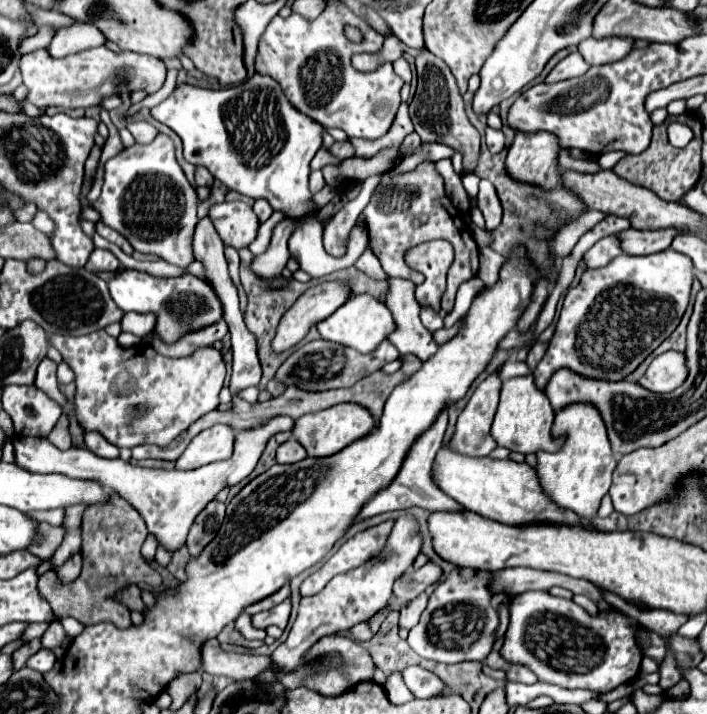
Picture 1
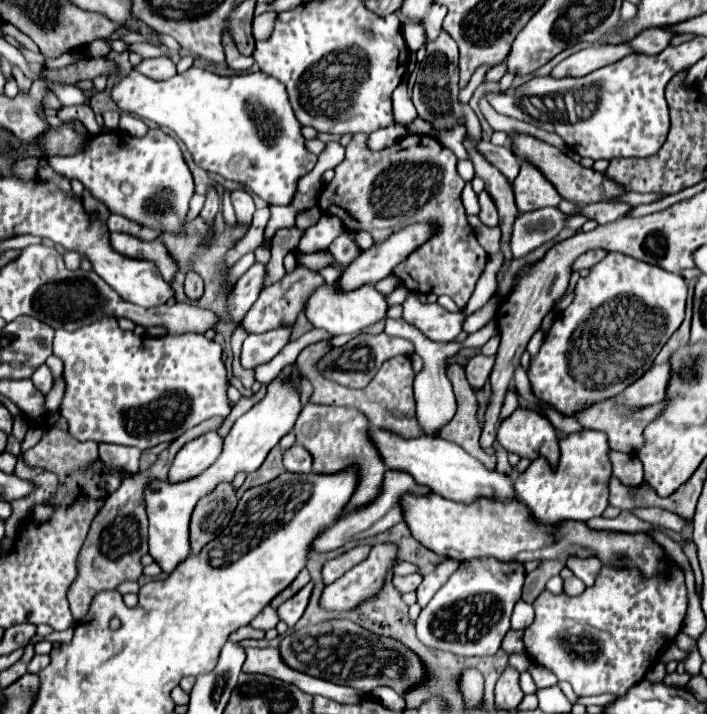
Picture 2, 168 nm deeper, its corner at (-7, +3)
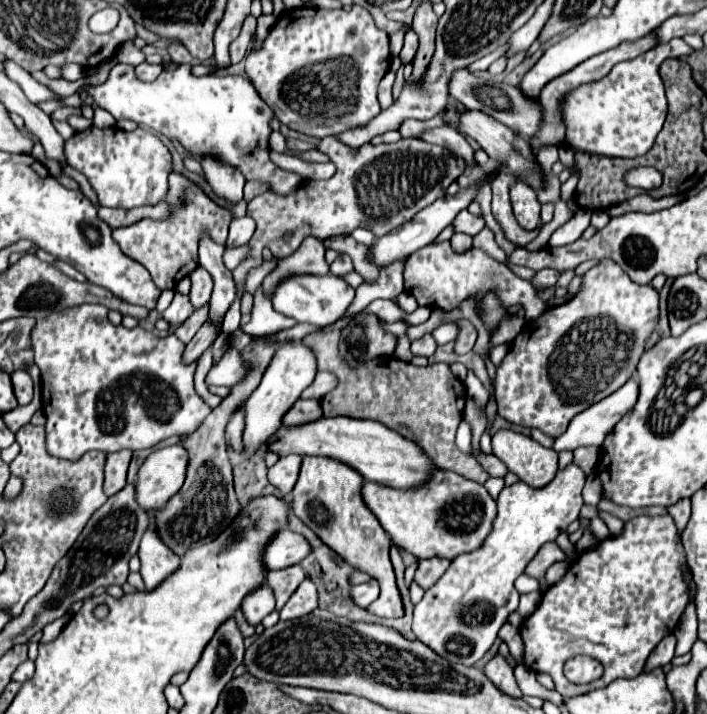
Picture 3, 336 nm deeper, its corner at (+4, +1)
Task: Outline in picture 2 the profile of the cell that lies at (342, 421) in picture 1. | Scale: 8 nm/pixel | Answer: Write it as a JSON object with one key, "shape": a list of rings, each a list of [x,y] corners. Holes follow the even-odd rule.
{"shape":[[[308,403],[302,407],[300,417],[294,425],[296,443],[300,443],[304,449],[310,451],[314,465],[312,471],[340,471],[352,463],[360,467],[360,489],[356,489],[356,495],[350,499],[348,509],[364,505],[364,501],[374,499],[378,495],[386,465],[382,463],[382,457],[378,455],[372,437],[370,437],[370,421],[364,413],[352,409],[352,407],[332,407],[332,405],[314,405]]]}

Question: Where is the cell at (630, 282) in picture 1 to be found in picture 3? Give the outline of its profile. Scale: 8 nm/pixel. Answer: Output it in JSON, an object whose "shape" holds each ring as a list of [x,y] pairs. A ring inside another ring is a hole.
{"shape":[[[603,259],[583,275],[581,291],[571,301],[547,309],[533,323],[525,323],[513,339],[509,353],[495,373],[499,415],[513,425],[539,429],[549,437],[563,435],[577,413],[605,399],[633,377],[637,361],[645,351],[645,341],[657,325],[657,317],[659,293],[651,285],[633,283],[615,261]]]}

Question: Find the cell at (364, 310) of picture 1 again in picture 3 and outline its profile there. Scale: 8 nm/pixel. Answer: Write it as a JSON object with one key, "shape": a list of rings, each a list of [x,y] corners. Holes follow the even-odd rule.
{"shape":[[[291,275],[281,279],[273,293],[271,293],[271,303],[273,309],[293,317],[297,323],[313,323],[313,325],[331,325],[335,323],[351,305],[355,297],[355,289],[345,283],[345,279],[335,277],[335,275]]]}

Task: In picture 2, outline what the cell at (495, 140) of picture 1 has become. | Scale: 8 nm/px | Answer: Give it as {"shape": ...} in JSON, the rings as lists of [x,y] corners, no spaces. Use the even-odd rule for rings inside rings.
{"shape":[[[480,143],[480,151],[484,151],[484,157],[494,163],[494,167],[498,167],[506,179],[514,181],[514,177],[518,175],[520,169],[520,161],[512,155],[512,151],[508,147],[500,147],[494,143]]]}

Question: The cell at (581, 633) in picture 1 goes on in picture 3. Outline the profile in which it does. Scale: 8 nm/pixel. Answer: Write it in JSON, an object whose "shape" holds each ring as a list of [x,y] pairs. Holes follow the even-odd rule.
{"shape":[[[671,515],[663,517],[635,517],[625,523],[619,535],[607,537],[595,547],[577,555],[577,559],[567,569],[565,577],[553,583],[541,597],[537,609],[523,621],[521,637],[525,643],[525,665],[533,671],[549,673],[555,681],[555,689],[563,697],[573,697],[589,693],[589,689],[599,689],[615,679],[633,679],[643,673],[649,653],[657,643],[673,633],[685,607],[691,599],[691,587],[685,581],[685,571],[689,571],[685,549],[681,545],[681,535]],[[589,655],[603,663],[605,673],[601,679],[589,685],[569,683],[563,675],[563,665],[569,657]]]}

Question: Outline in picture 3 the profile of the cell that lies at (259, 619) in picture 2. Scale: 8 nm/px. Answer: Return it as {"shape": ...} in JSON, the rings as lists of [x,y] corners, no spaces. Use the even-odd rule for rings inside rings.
{"shape":[[[263,581],[257,589],[253,589],[245,599],[243,599],[243,613],[249,621],[249,625],[261,623],[265,615],[269,615],[275,609],[275,597],[273,589],[269,587],[267,581]]]}

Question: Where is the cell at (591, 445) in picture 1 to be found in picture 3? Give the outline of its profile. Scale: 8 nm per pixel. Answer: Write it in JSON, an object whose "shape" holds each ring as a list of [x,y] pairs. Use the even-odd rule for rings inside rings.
{"shape":[[[571,463],[543,489],[529,489],[523,481],[505,487],[497,497],[497,517],[483,545],[455,557],[443,577],[429,587],[415,605],[415,637],[439,657],[453,663],[467,667],[477,663],[497,639],[501,625],[519,605],[519,593],[513,581],[525,571],[543,543],[555,541],[557,535],[579,517],[579,509],[583,507],[583,485],[585,473]]]}

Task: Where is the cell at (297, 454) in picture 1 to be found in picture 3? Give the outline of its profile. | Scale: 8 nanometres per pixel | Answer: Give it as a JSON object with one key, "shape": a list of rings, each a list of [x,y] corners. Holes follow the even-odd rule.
{"shape":[[[297,455],[281,457],[269,469],[269,483],[275,485],[283,495],[289,495],[291,489],[295,487],[295,483],[297,483],[299,467],[301,467],[301,457],[297,457]]]}

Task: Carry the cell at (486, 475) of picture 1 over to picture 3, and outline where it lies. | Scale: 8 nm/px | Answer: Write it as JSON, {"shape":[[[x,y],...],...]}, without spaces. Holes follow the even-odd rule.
{"shape":[[[321,417],[297,427],[281,425],[257,449],[259,457],[265,457],[267,453],[277,453],[279,457],[285,457],[291,453],[301,457],[305,455],[329,457],[349,465],[367,481],[383,483],[397,489],[419,485],[421,481],[425,481],[425,473],[429,469],[435,469],[429,457],[425,457],[425,453],[421,453],[409,439],[393,433],[391,429],[385,429],[385,425],[377,421],[357,421],[349,417]]]}

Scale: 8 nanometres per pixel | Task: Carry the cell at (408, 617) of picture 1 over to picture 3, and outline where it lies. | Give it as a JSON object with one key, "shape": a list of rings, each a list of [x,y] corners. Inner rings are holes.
{"shape":[[[433,557],[433,559],[423,559],[419,561],[419,569],[415,573],[415,581],[423,587],[429,589],[449,567],[449,559],[441,559],[441,557]]]}

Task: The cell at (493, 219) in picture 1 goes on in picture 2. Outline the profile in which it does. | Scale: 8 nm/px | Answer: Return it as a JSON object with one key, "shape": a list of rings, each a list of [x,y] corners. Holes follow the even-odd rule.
{"shape":[[[482,191],[480,195],[478,195],[478,199],[480,199],[480,219],[482,219],[482,223],[484,225],[488,225],[488,227],[496,227],[498,225],[498,221],[500,221],[500,217],[498,217],[498,209],[496,209],[496,203],[494,203],[494,199],[490,197],[490,193],[486,193],[486,191]]]}

